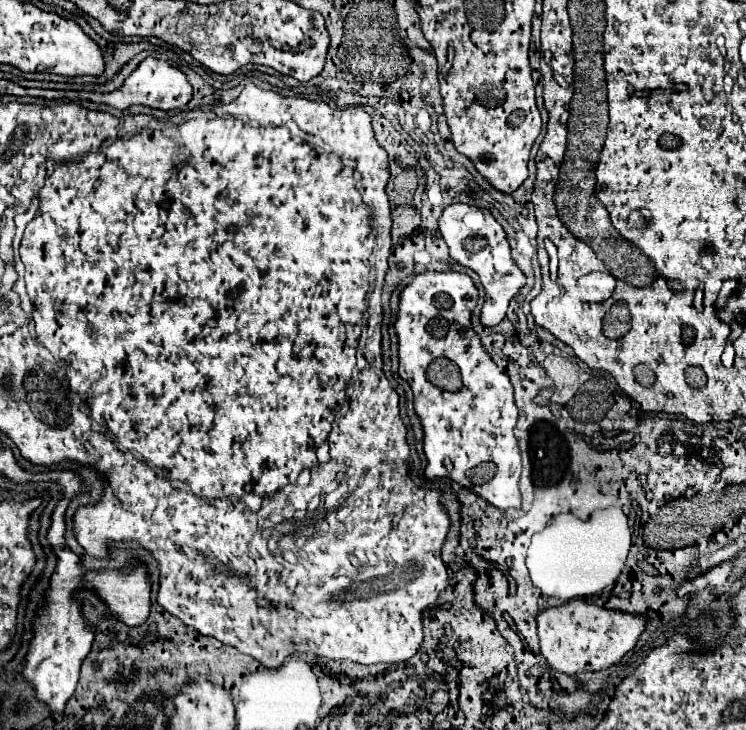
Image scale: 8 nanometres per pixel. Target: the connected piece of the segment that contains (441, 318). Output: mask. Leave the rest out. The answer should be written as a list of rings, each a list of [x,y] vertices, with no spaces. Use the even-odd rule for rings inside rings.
[[[426,270],[414,276],[408,286],[400,292],[400,306],[394,322],[394,330],[398,336],[398,358],[400,368],[398,374],[404,378],[412,392],[414,392],[414,410],[420,418],[424,430],[424,454],[428,466],[424,476],[430,478],[444,478],[450,476],[460,482],[464,488],[470,489],[488,504],[496,506],[498,510],[520,508],[520,492],[518,492],[518,478],[522,472],[520,450],[514,438],[514,426],[518,420],[518,408],[512,396],[510,378],[498,370],[498,366],[490,360],[486,350],[480,344],[478,334],[470,326],[470,314],[476,306],[478,292],[470,276],[460,272],[432,272]],[[446,460],[452,460],[452,472],[446,470]],[[483,462],[494,462],[496,474],[484,486],[474,486],[466,478],[466,470],[478,466]]]

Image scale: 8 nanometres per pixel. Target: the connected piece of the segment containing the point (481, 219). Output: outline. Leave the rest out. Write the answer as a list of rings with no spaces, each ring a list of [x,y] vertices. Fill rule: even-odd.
[[[450,204],[444,208],[440,220],[438,220],[440,234],[444,242],[448,244],[450,258],[466,268],[472,268],[486,290],[486,300],[482,306],[480,322],[484,326],[496,326],[504,320],[510,300],[520,292],[520,288],[526,284],[526,276],[522,270],[514,264],[510,258],[510,246],[504,234],[504,228],[494,220],[490,210],[476,208],[470,204]]]

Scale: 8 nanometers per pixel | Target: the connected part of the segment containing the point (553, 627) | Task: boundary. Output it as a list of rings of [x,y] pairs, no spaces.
[[[570,600],[562,606],[548,608],[538,616],[538,636],[540,636],[542,656],[550,662],[554,670],[560,670],[564,674],[594,672],[616,664],[628,650],[634,648],[644,628],[646,628],[646,616],[606,610],[596,604],[588,604],[584,600]]]

